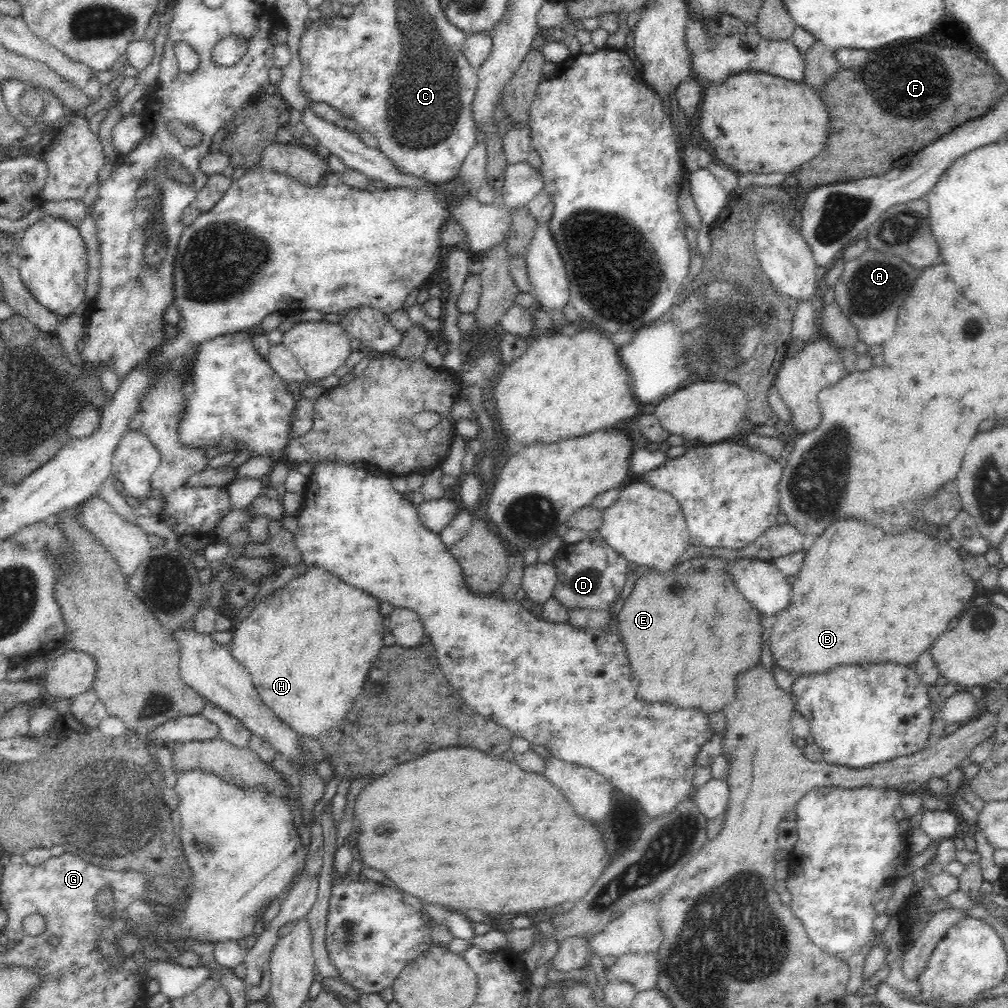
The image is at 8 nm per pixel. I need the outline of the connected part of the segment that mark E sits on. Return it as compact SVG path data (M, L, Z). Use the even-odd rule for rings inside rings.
M702 556L686 560L686 570L672 570L668 574L644 574L646 571L641 571L640 578L635 580L636 586L616 617L616 631L624 643L632 676L636 679L636 697L647 703L698 709L705 715L722 711L735 699L736 674L744 672L744 668L752 668L752 664L758 664L760 660L762 628L758 612L736 590L730 576L726 576L726 566L728 560L724 558ZM690 610L692 620L682 620Z

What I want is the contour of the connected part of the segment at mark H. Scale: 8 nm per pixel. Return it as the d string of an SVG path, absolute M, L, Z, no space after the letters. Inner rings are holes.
M309 567L304 574L284 583L282 588L263 597L262 601L258 602L253 610L249 612L249 615L233 627L233 638L229 645L230 653L232 653L232 657L236 659L236 662L248 669L252 677L252 683L254 683L254 689L256 689L256 693L258 693L258 697L260 697L264 705L274 711L274 714L282 722L286 723L286 725L296 731L301 737L309 737L317 742L321 742L319 738L322 735L326 735L333 728L339 727L344 717L347 716L348 711L353 707L355 700L359 698L372 663L377 659L381 648L384 646L382 638L384 638L387 631L384 626L385 617L380 613L380 603L381 601L376 599L376 597L372 597L367 592L340 581L336 575L324 571L324 568Z

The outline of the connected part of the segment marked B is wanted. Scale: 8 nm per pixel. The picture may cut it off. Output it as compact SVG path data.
M836 520L805 552L801 569L791 585L790 600L775 614L774 628L768 634L774 664L792 678L824 674L842 665L916 663L936 638L948 630L950 620L960 616L964 606L971 605L975 598L976 582L966 573L966 562L946 534L932 538L910 530L866 544L864 538L868 532L872 532L872 526L864 520Z

